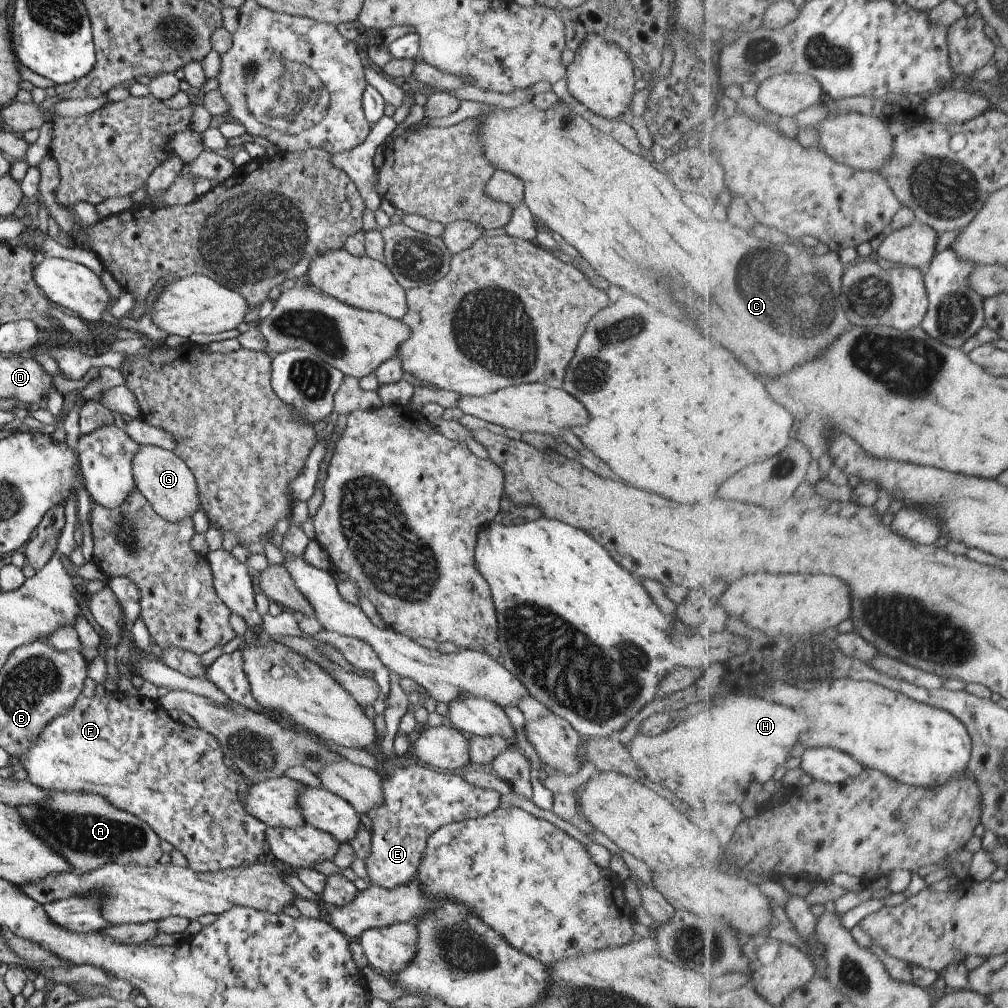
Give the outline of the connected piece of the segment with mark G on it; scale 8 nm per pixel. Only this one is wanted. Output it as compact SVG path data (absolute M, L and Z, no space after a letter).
M141 445L131 461L132 477L136 489L151 505L153 512L170 523L189 519L199 510L200 498L192 472L172 450L155 445Z

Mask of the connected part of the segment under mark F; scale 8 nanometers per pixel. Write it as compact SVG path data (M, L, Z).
M116 690L112 693L105 692L103 698L100 699L95 696L88 699L80 694L64 715L56 716L48 725L44 726L39 736L28 746L28 751L17 758L17 762L19 762L19 767L23 766L27 770L27 780L47 792L91 793L104 798L113 808L137 817L141 822L147 824L159 839L165 840L175 850L179 850L193 872L204 873L253 865L253 862L263 854L263 844L266 839L264 832L267 826L244 809L244 793L247 792L248 782L244 781L241 774L235 772L233 768L223 765L222 755L223 752L214 736L197 727L189 727L178 720L174 721L157 701L143 698L140 695L126 697Z

